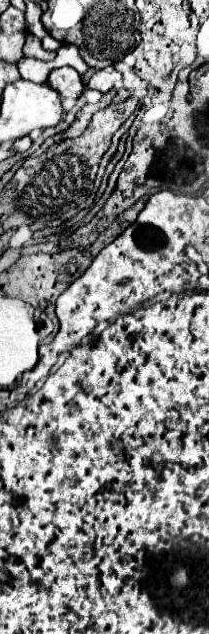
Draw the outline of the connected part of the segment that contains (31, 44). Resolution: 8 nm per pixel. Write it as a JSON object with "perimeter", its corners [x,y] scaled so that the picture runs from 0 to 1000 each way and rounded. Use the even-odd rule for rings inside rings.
{"perimeter":[[[134,50],[124,68],[110,74],[110,84],[124,90],[148,90],[206,96],[244,96],[268,90],[268,82],[220,80],[196,73],[196,63]]]}

